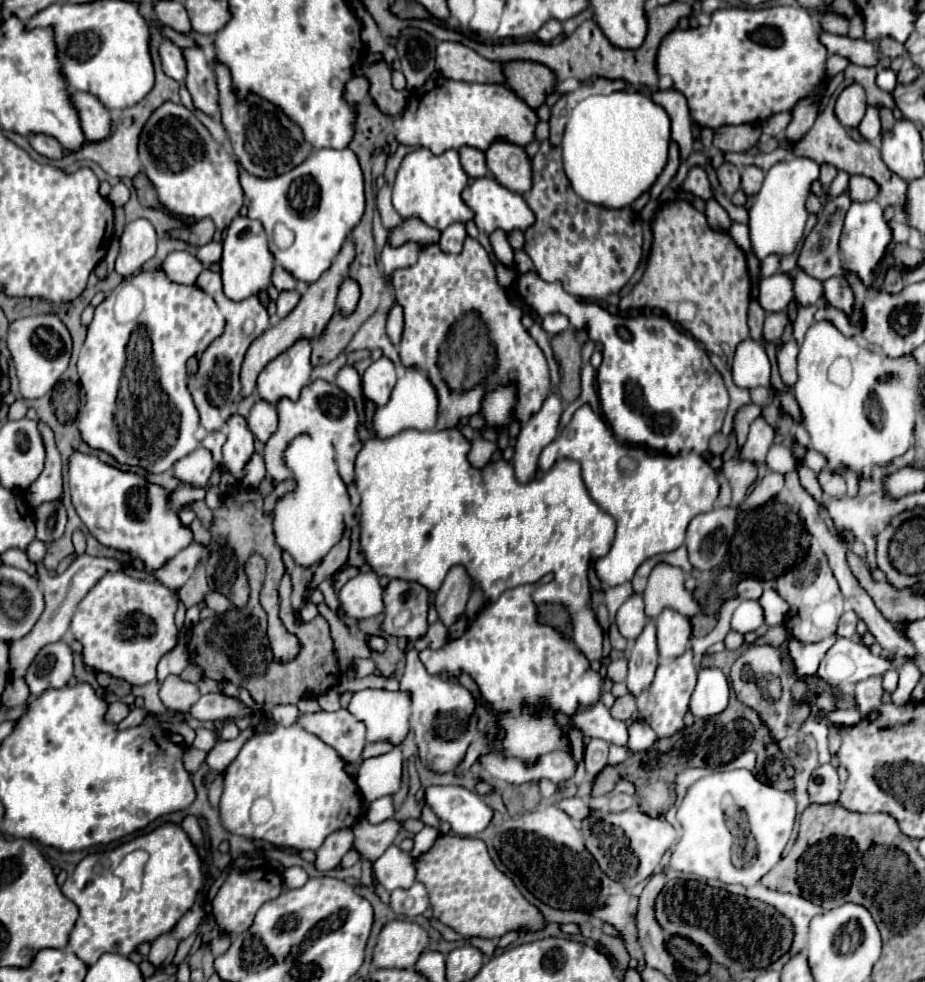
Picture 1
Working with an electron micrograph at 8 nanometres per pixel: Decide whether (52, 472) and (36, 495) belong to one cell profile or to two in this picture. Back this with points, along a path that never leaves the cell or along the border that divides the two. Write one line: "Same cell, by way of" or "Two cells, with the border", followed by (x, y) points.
Same cell, by way of (51, 488)

